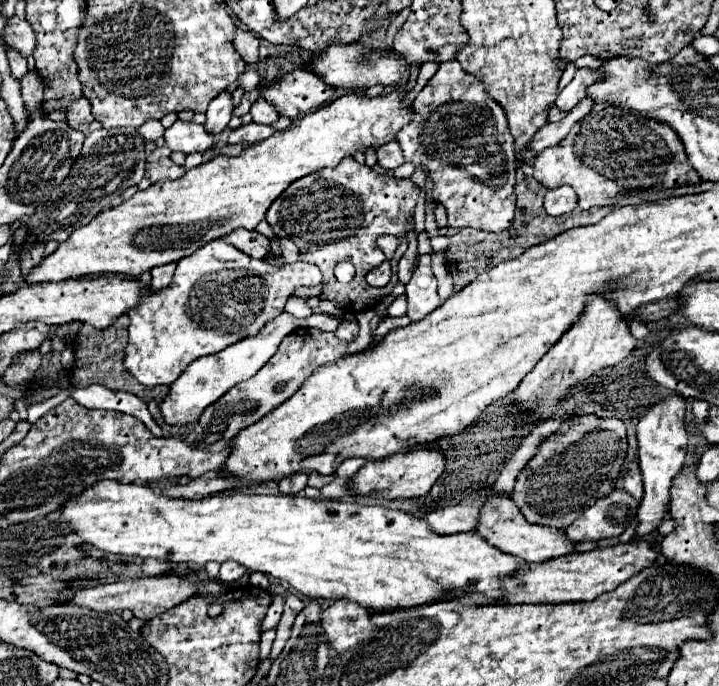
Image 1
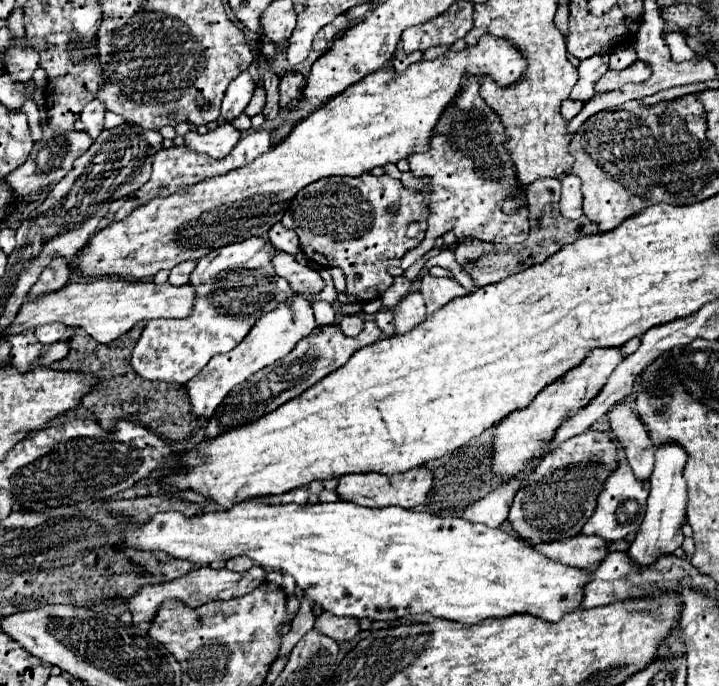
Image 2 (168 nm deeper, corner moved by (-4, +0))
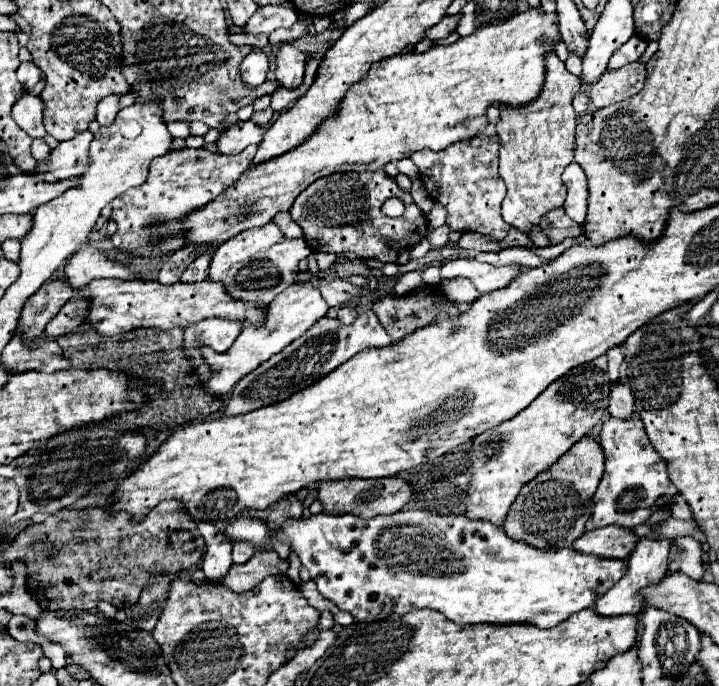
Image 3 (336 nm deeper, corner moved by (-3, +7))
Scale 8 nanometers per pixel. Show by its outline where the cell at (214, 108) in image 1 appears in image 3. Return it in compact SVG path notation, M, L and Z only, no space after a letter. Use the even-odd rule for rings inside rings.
M253 50L243 62L241 62L241 80L249 88L259 88L259 84L265 82L269 72L269 56L261 50Z

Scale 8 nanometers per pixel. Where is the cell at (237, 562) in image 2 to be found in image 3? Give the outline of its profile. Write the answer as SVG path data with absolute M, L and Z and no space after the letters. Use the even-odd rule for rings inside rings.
M247 542L233 544L233 562L235 564L245 564L253 554L255 554L255 548L251 544L247 544Z

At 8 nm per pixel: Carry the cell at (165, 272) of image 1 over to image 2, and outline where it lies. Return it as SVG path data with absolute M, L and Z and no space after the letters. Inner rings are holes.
M188 261L188 263L180 263L180 267L174 267L170 271L170 283L172 285L186 285L190 281L190 273L194 271L196 263L194 261Z

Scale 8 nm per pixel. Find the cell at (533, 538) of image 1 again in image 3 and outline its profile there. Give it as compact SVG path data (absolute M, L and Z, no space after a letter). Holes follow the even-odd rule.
M605 526L585 532L579 540L573 542L573 548L583 554L595 554L601 558L625 558L635 548L639 538L633 536L629 528Z

